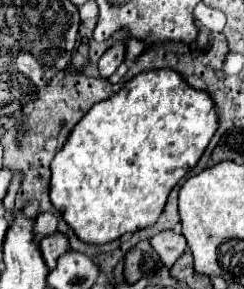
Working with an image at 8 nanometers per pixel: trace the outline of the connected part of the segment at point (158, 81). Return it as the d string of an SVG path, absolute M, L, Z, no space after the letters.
M171 69L139 73L117 95L93 105L69 133L69 139L51 163L49 199L75 235L89 245L105 245L125 233L151 227L159 219L169 191L203 155L217 125L215 103L207 91L191 89Z

